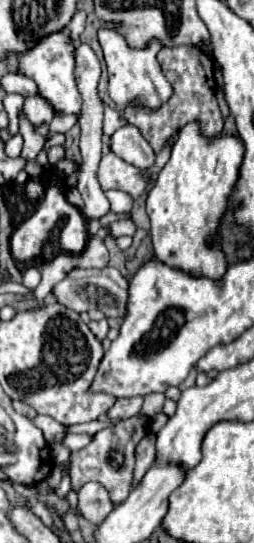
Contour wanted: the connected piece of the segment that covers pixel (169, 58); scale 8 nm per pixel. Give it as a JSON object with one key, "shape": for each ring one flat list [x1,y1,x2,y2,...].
{"shape":[[177,46,177,48,161,48,157,54,157,62,165,72,165,78,173,86,173,96,157,108,157,112,137,112,137,108,125,108,123,118,127,124,139,128,141,136,151,144,155,154,159,154,167,144,173,144,179,136,179,130,189,124,197,122,201,126,201,134,205,138,215,138,223,132,223,118,219,112,219,104,215,98,215,62,209,54,195,50,193,46]]}

